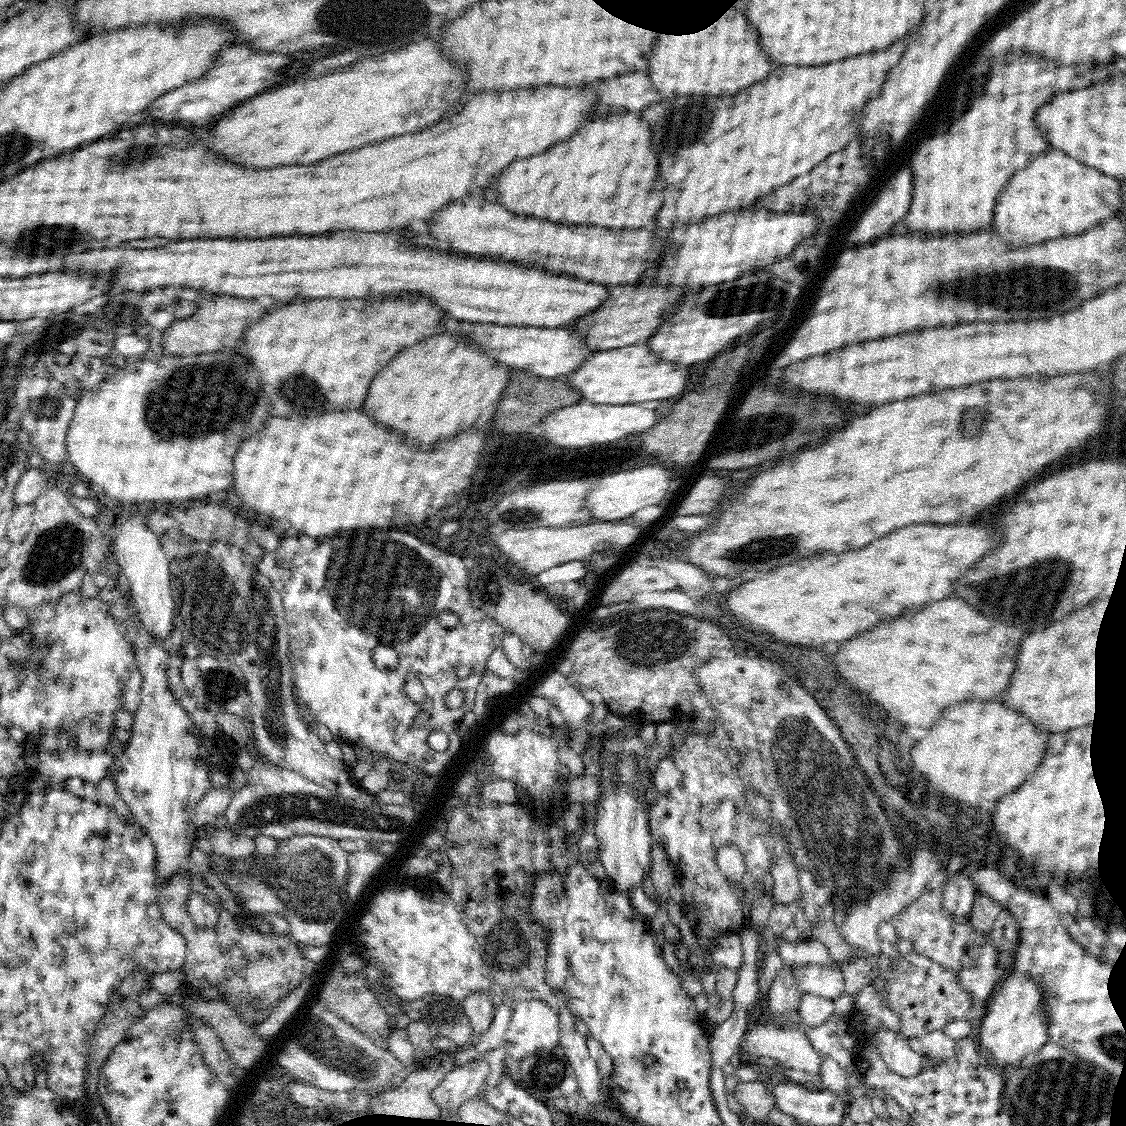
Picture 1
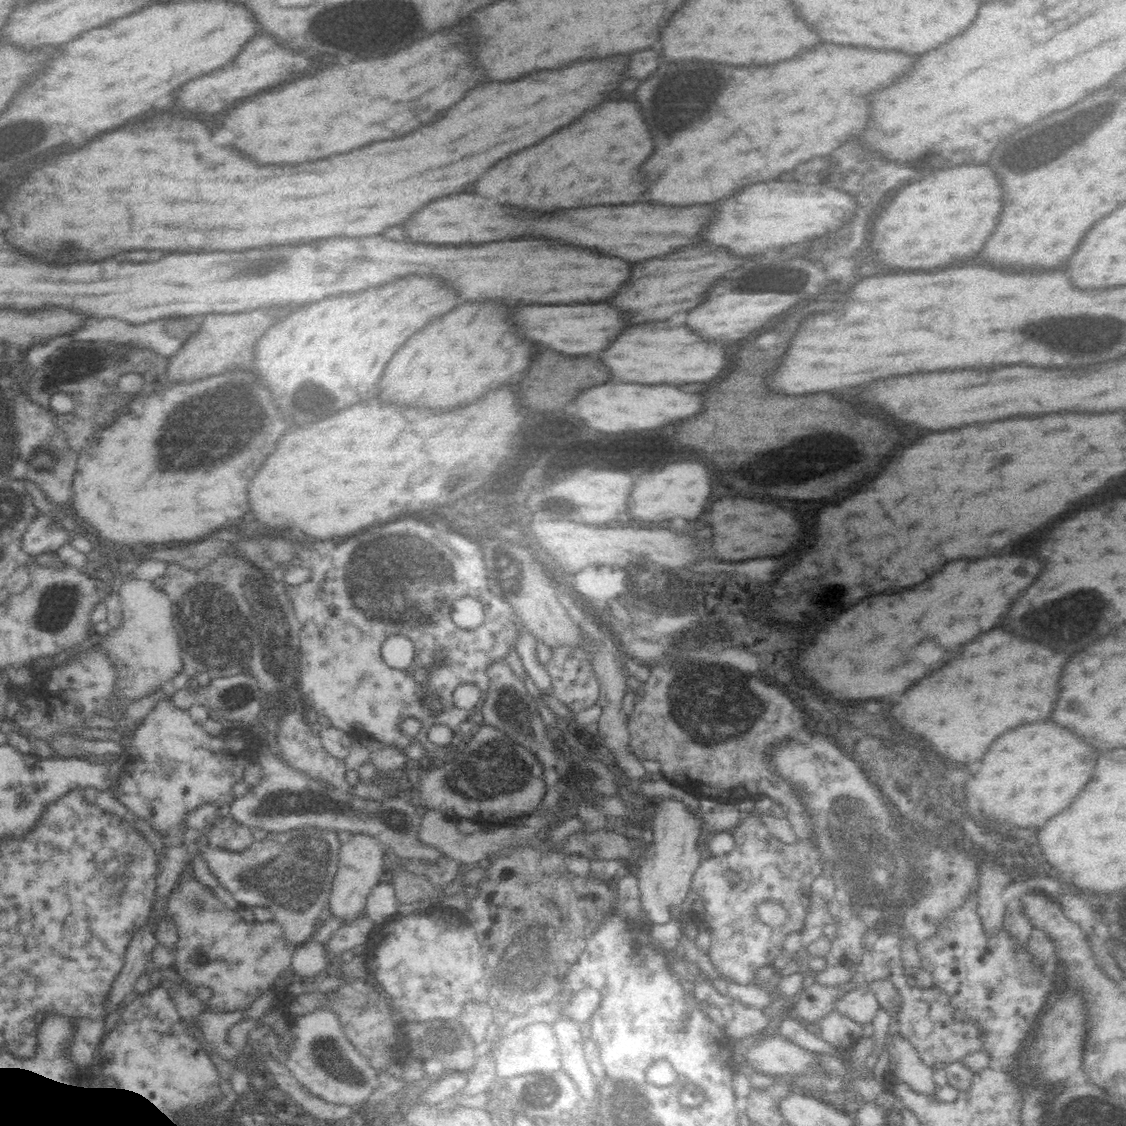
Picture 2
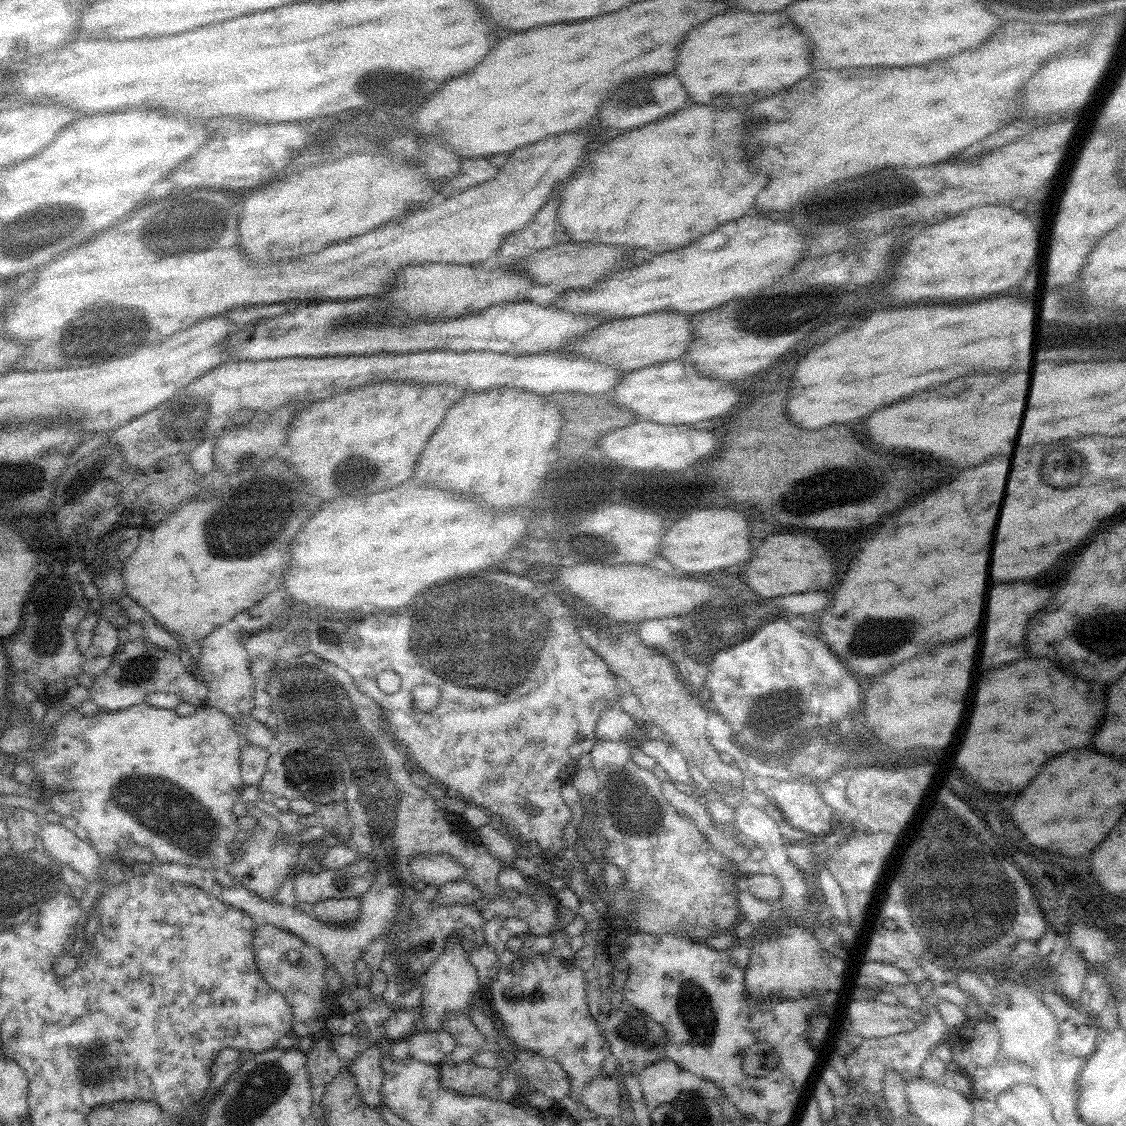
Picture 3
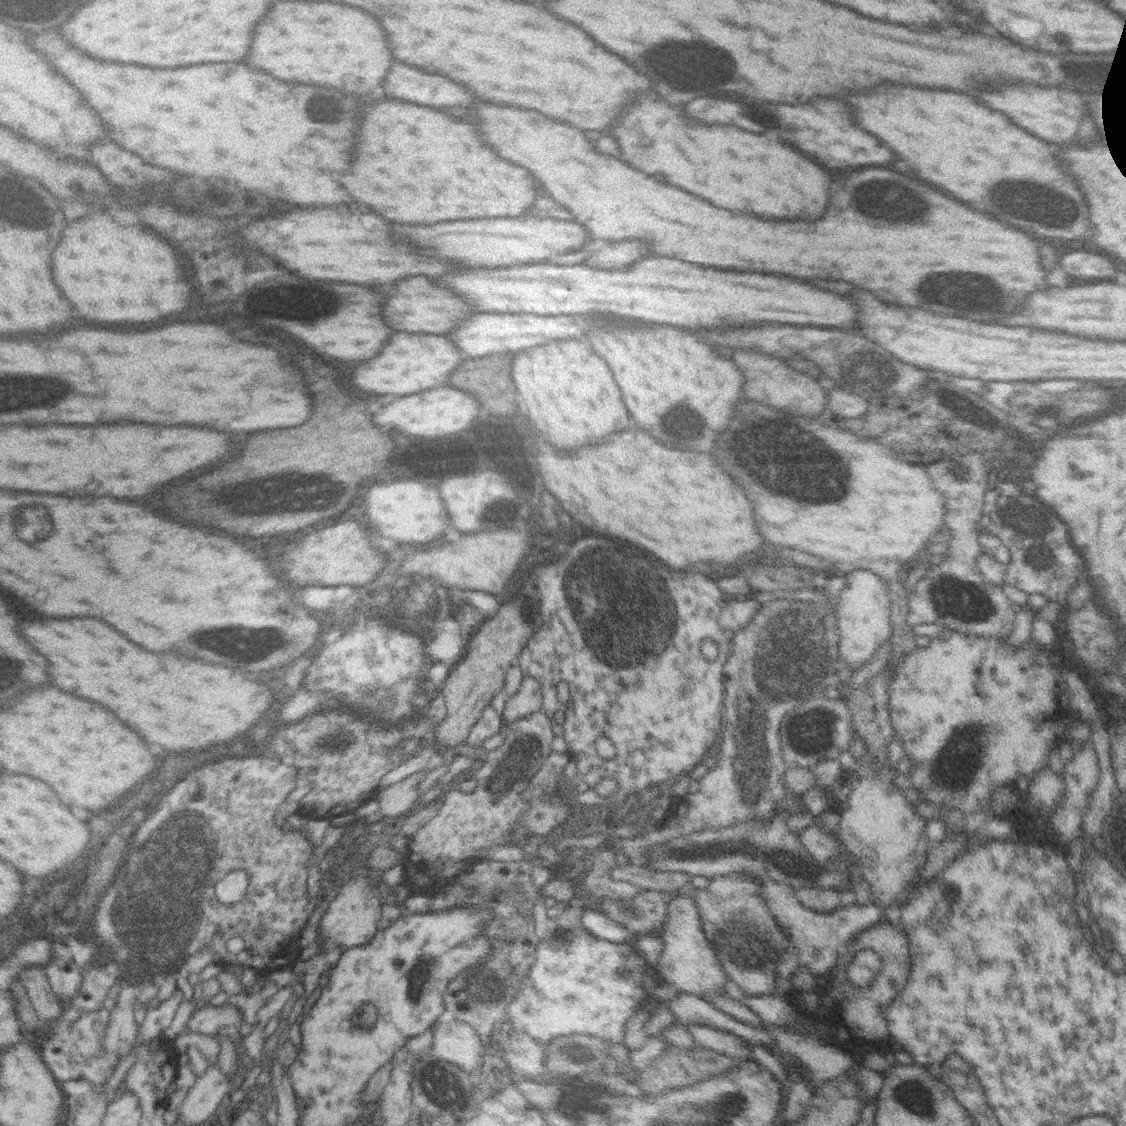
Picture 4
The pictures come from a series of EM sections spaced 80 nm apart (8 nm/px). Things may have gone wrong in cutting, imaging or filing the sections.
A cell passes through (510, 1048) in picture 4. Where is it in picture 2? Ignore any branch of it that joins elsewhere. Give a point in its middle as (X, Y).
(477, 1018)

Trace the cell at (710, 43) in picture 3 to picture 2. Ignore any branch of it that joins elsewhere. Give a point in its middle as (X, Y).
(752, 24)

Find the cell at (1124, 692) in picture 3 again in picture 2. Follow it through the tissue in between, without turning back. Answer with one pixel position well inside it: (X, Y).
(1122, 692)

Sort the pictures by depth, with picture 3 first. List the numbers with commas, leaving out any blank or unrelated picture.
3, 4, 1, 2

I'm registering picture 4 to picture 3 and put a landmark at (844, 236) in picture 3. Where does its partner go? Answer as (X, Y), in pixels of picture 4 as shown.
(249, 237)

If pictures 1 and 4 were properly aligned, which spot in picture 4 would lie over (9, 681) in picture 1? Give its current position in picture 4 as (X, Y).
(1025, 713)

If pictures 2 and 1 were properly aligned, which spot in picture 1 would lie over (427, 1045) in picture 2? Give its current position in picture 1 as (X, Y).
(430, 1023)

